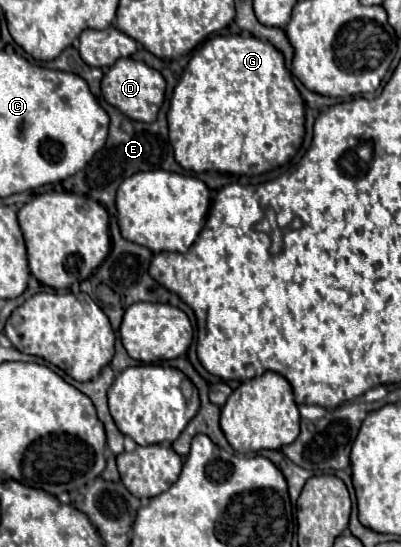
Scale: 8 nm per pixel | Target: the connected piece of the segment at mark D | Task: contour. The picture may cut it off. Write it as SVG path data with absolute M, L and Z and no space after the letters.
M118 59L104 75L102 79L102 95L104 99L120 109L126 117L134 121L146 121L152 123L156 121L156 115L164 103L164 91L166 91L166 81L160 71L144 65L142 61L134 59Z

